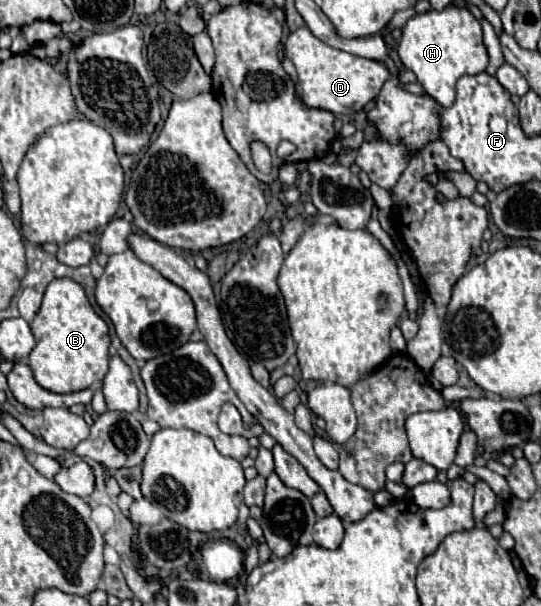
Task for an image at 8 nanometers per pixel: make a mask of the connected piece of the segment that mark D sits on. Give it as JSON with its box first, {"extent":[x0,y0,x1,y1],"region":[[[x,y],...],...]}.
{"extent":[286,27,392,117],"region":[[[300,27],[298,31],[288,35],[286,41],[286,57],[294,63],[298,71],[298,81],[302,87],[302,101],[308,107],[328,109],[338,117],[346,117],[354,111],[360,111],[370,99],[374,99],[382,85],[392,77],[388,67],[382,61],[364,59],[340,49],[334,49],[314,37],[308,27]]]}

